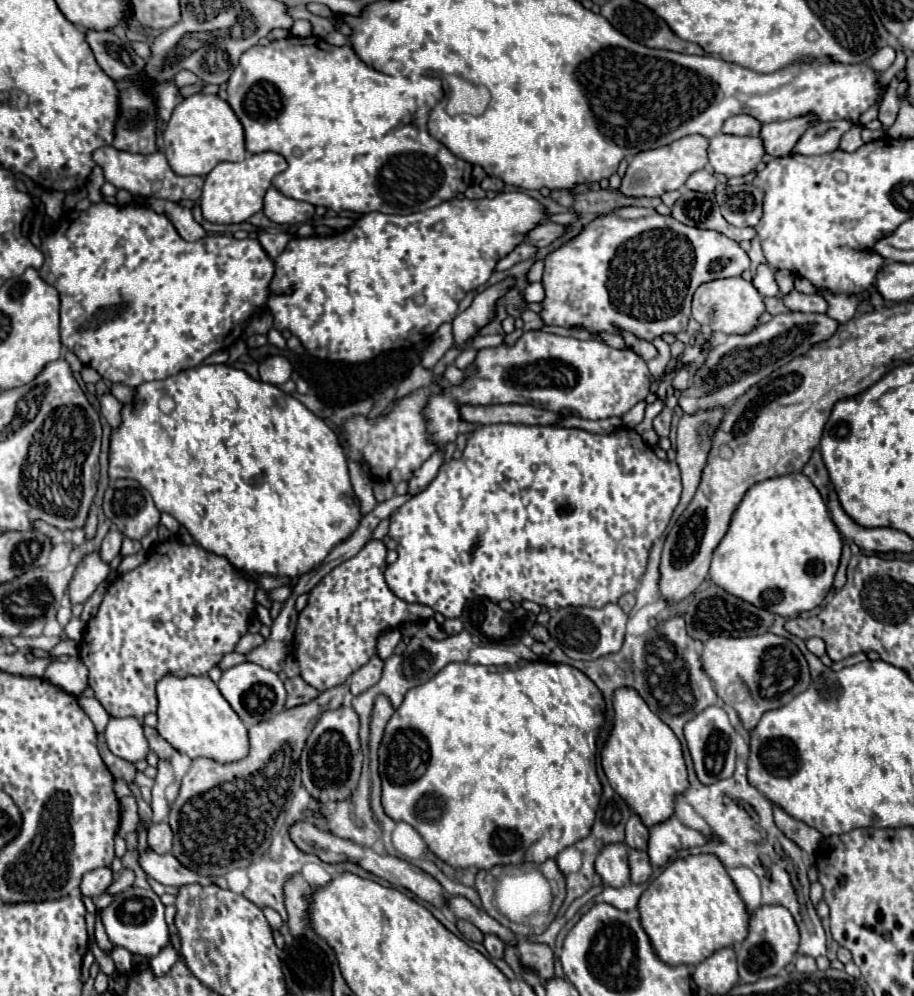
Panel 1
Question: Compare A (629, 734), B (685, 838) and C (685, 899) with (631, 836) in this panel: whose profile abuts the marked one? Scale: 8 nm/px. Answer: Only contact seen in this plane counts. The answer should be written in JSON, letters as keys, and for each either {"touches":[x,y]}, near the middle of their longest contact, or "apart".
{"A":{"touches":[640,818]},"B":{"touches":[648,838]},"C":"apart"}

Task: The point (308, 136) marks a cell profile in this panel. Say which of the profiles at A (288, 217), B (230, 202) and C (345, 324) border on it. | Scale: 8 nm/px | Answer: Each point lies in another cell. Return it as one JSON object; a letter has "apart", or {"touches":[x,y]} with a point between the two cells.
{"A":{"touches":[292,198]},"B":{"touches":[276,152]},"C":{"touches":[411,212]}}

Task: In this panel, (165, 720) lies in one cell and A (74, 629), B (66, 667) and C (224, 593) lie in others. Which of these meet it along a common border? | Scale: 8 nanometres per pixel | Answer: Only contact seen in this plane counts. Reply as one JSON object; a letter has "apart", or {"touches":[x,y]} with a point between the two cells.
{"A":"apart","B":"apart","C":{"touches":[174,674]}}

